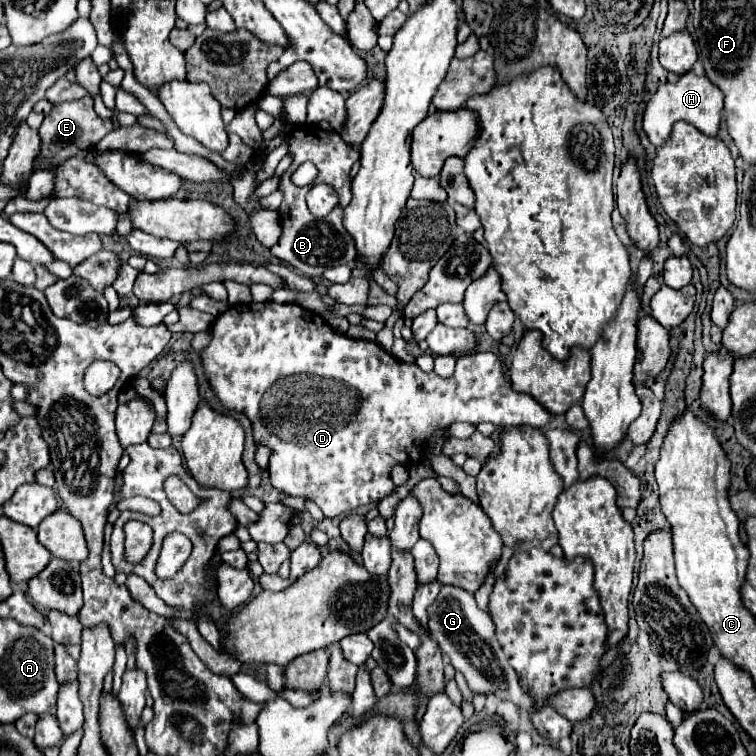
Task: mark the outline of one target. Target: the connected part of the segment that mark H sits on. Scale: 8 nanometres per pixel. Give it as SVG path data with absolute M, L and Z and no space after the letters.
M689 70L689 72L681 74L677 82L665 82L657 88L653 98L645 106L643 130L647 132L649 140L655 146L665 142L665 138L671 132L673 122L677 122L677 120L687 120L689 124L693 124L695 128L705 132L707 136L715 136L719 130L721 110L723 110L723 92L719 92L715 88L715 84L711 80L707 80L707 76L697 76L697 74L693 74L693 70Z

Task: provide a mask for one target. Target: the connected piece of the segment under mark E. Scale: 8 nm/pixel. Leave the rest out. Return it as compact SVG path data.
M85 96L75 102L55 104L39 128L39 134L43 140L41 156L43 156L43 160L49 160L49 164L53 164L53 160L63 162L69 156L73 156L77 150L87 150L89 144L97 144L111 130L113 130L113 122L103 120L95 114L93 104L91 104L91 96Z

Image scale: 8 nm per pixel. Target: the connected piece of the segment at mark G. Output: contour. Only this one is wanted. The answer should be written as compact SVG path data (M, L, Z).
M457 586L441 588L437 600L429 606L427 628L429 628L431 638L439 644L441 652L449 656L451 666L465 676L465 682L473 694L483 694L483 696L493 694L501 700L513 702L517 708L525 712L537 710L533 696L529 696L521 688L517 672L513 672L513 668L505 660L505 654L501 652L501 644L497 640L495 624L491 616L477 608L471 592L461 590Z

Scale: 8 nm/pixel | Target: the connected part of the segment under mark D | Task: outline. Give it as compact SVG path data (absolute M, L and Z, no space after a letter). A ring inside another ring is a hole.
M251 302L251 304L235 304L229 306L227 312L219 314L213 324L211 324L211 332L213 332L213 340L209 342L207 348L201 350L201 364L203 364L203 372L205 378L209 380L213 392L217 394L217 398L221 400L221 404L229 410L235 412L247 412L247 418L251 420L253 426L253 440L255 444L267 446L271 450L271 458L269 458L269 478L273 488L277 488L279 492L287 494L287 496L307 496L311 498L327 518L333 516L341 516L347 510L357 510L361 506L375 506L377 502L381 502L385 496L391 496L395 492L395 484L391 480L391 470L397 464L403 466L411 466L411 464L419 464L419 460L423 460L423 446L429 442L429 438L437 432L437 430L447 430L451 424L455 422L471 422L471 424L481 424L481 422L491 422L497 428L511 428L511 426L545 426L551 420L551 414L533 398L529 398L527 394L519 394L515 390L511 390L509 382L503 376L501 370L501 360L493 354L493 352L477 352L471 356L461 356L457 360L455 366L455 374L449 378L441 378L435 372L423 372L417 364L405 364L399 358L393 358L385 348L381 348L377 342L369 342L369 340L357 340L351 338L347 334L339 334L333 326L329 326L327 320L323 320L317 312L307 310L299 304L277 304L277 302ZM273 388L273 396L271 396L271 406L263 406L263 396L265 392Z

